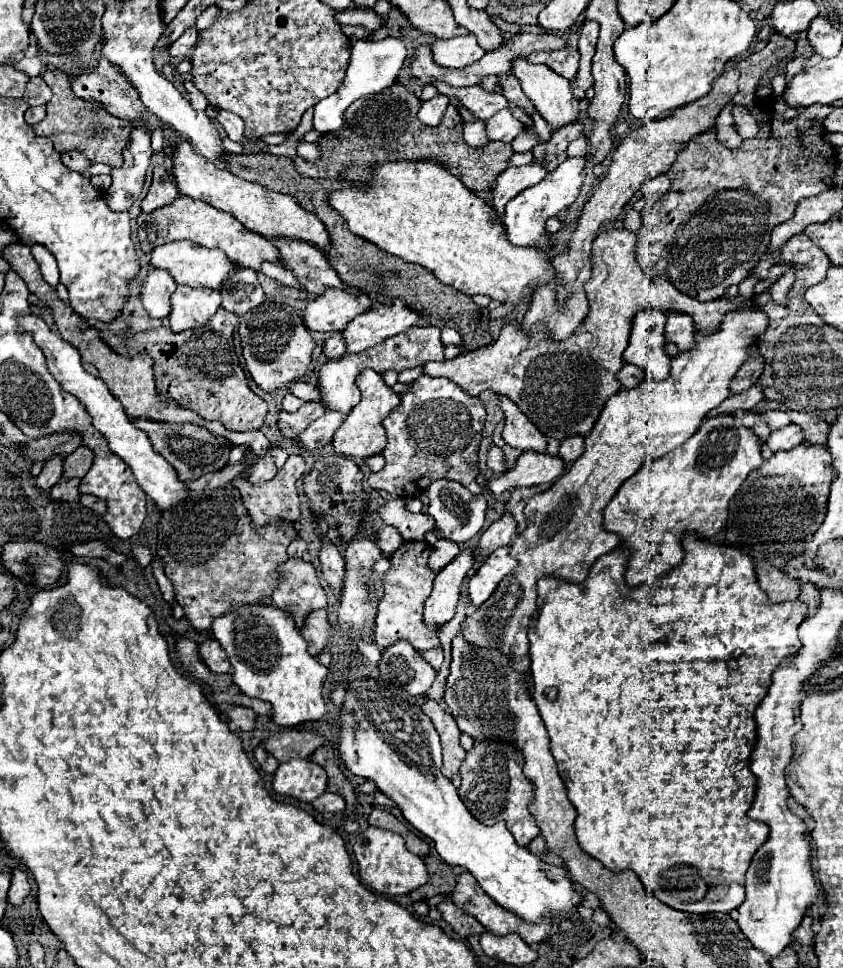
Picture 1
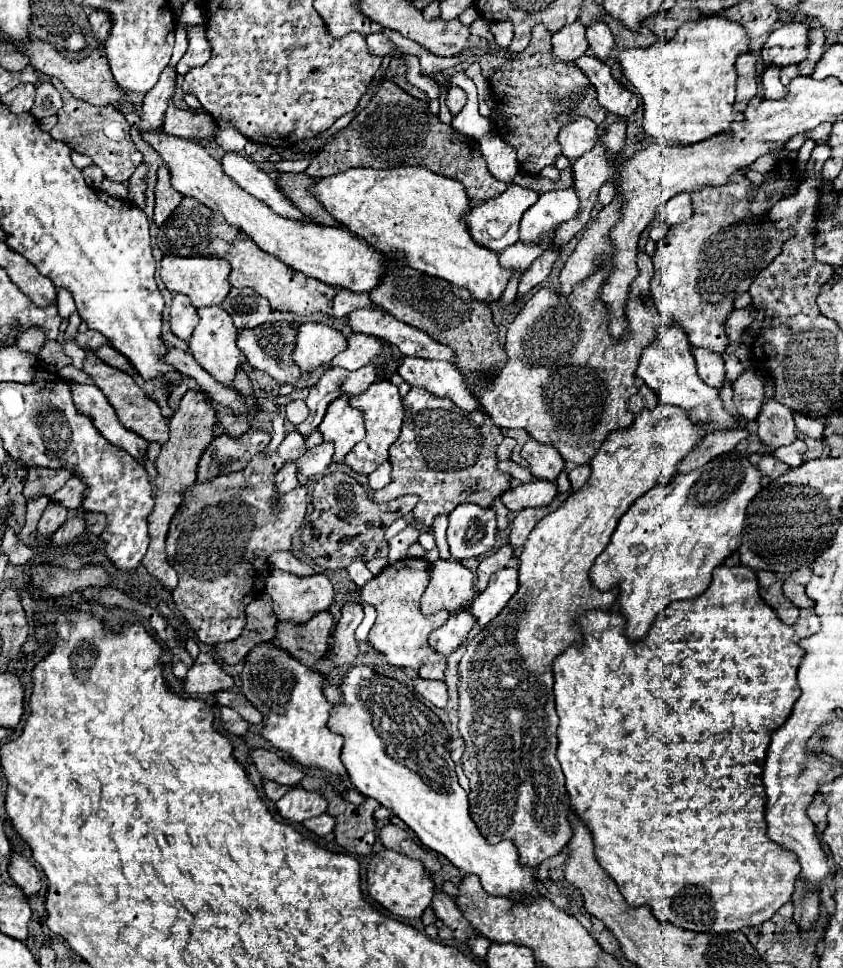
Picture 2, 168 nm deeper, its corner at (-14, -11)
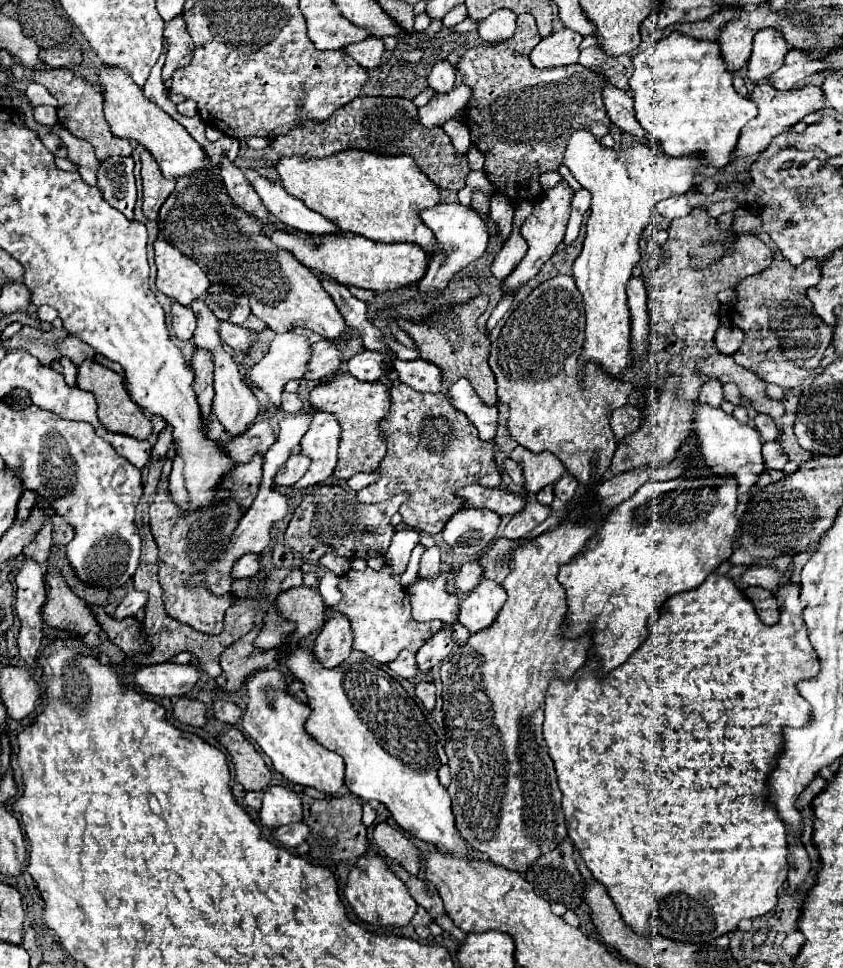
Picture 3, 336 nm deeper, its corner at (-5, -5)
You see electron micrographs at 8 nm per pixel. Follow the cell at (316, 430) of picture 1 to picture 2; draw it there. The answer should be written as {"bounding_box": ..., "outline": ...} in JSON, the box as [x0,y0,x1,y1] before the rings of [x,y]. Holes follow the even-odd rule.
{"bounding_box":[297,443,333,477],"outline":[[[321,443],[309,451],[305,451],[299,459],[297,459],[297,471],[305,477],[315,477],[327,471],[329,463],[331,463],[331,455],[333,455],[333,447],[331,443]]]}

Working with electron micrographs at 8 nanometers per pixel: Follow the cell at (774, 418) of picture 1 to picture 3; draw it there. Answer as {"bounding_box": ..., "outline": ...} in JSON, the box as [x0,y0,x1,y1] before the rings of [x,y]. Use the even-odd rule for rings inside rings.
{"bounding_box":[754,413,778,441],"outline":[[[760,413],[760,415],[756,415],[754,425],[756,425],[756,431],[760,433],[762,441],[776,441],[778,439],[778,425],[772,417],[766,417],[764,413]]]}

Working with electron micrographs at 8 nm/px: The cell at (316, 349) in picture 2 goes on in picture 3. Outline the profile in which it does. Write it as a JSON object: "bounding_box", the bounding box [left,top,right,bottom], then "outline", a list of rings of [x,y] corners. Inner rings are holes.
{"bounding_box":[250,329,310,405],"outline":[[[294,329],[280,333],[274,337],[274,341],[270,343],[270,351],[262,357],[262,361],[258,361],[252,369],[250,369],[250,381],[254,385],[258,385],[274,405],[280,405],[280,395],[284,385],[290,379],[302,379],[306,375],[308,369],[308,359],[310,359],[310,339]]]}

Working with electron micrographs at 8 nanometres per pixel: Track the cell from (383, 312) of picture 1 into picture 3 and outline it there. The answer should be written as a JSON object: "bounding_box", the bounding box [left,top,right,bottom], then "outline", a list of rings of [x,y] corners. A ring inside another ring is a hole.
{"bounding_box":[304,341,342,381],"outline":[[[316,341],[312,345],[312,357],[308,363],[308,373],[304,379],[308,381],[320,381],[320,379],[330,379],[334,373],[338,373],[342,365],[342,349],[338,347],[336,341]]]}

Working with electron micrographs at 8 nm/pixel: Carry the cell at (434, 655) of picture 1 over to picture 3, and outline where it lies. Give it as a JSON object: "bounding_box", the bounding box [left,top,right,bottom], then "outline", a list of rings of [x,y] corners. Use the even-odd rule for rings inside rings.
{"bounding_box":[388,651,418,679],"outline":[[[402,651],[390,665],[388,665],[398,677],[402,679],[412,679],[418,673],[418,663],[416,663],[416,655],[410,651]]]}

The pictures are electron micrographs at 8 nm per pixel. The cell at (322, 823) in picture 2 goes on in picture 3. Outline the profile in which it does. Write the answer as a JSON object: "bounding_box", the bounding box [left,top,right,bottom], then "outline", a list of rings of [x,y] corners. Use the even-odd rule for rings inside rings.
{"bounding_box":[276,821,310,847],"outline":[[[296,821],[276,829],[276,839],[288,847],[298,847],[308,835],[310,835],[310,829],[306,829],[304,821]]]}

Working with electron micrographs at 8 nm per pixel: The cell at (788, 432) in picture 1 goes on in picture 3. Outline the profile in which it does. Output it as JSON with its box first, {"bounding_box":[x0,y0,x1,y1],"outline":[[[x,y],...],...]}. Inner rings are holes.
{"bounding_box":[762,441,788,469],"outline":[[[778,441],[764,443],[762,455],[764,455],[764,463],[768,469],[784,469],[788,463],[788,455],[784,453],[784,449]]]}

